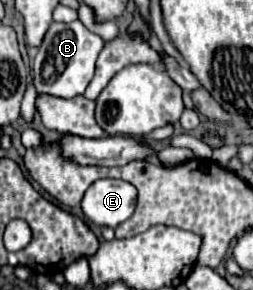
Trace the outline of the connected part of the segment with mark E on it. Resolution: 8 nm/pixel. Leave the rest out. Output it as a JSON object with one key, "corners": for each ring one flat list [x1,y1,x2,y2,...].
{"corners":[[98,179,82,197,82,213,100,227,118,227,136,207,136,187,122,179]]}

